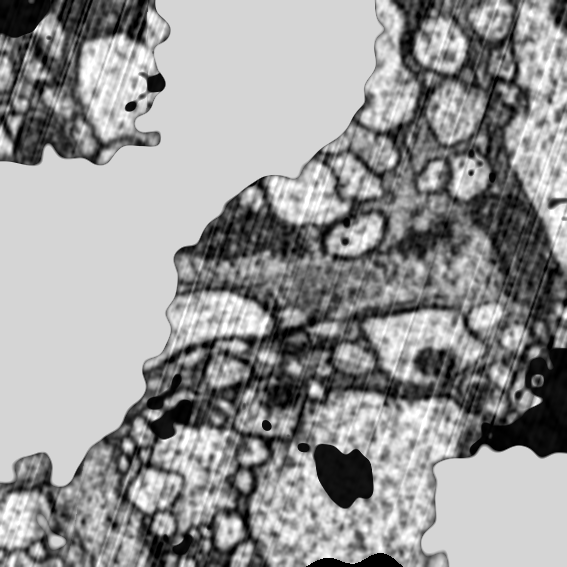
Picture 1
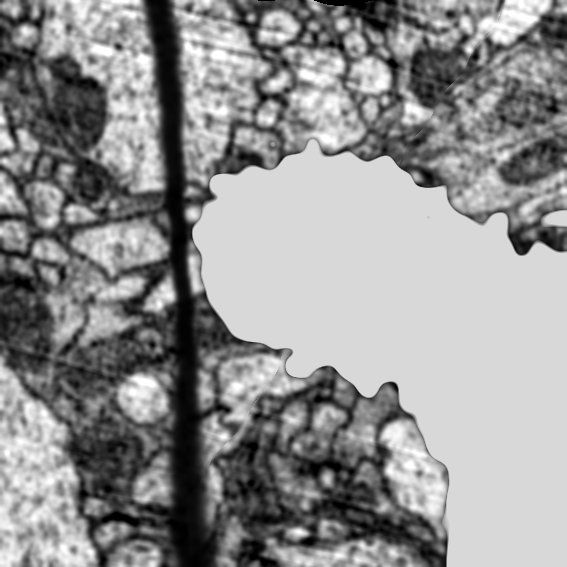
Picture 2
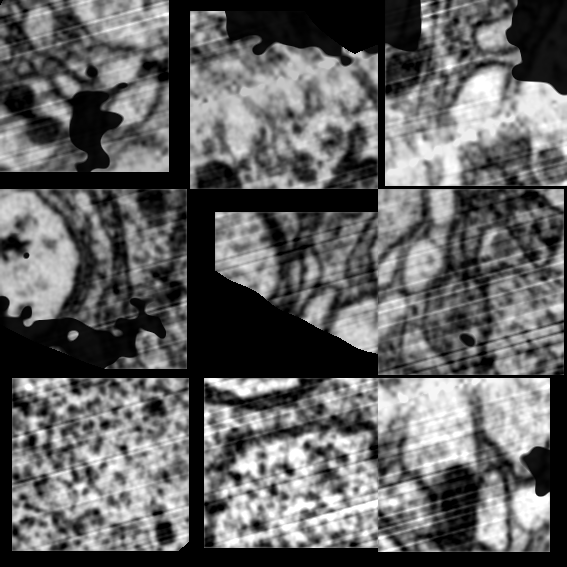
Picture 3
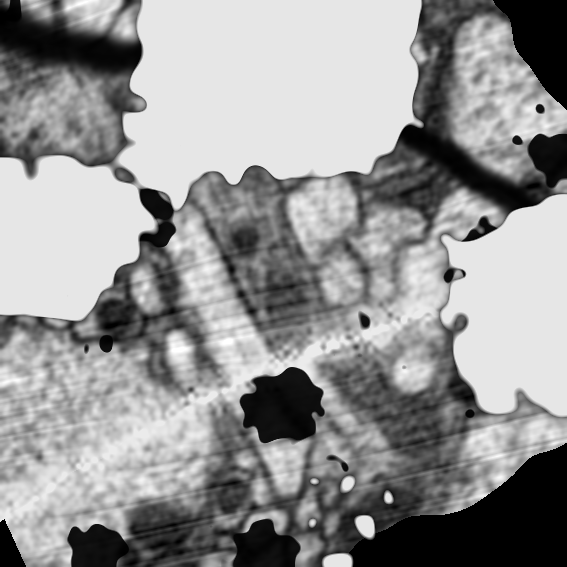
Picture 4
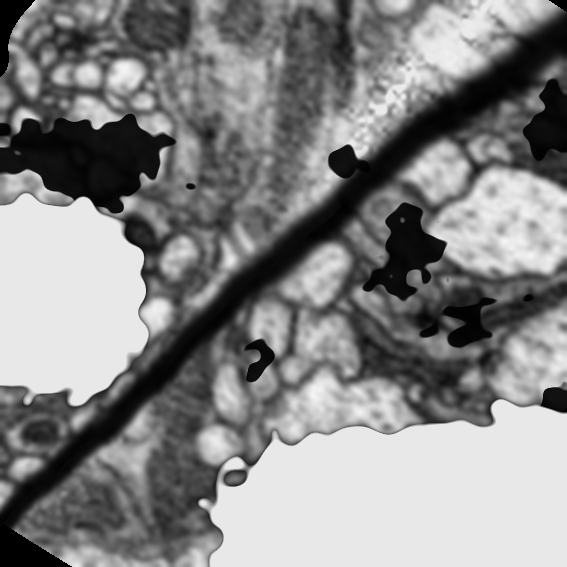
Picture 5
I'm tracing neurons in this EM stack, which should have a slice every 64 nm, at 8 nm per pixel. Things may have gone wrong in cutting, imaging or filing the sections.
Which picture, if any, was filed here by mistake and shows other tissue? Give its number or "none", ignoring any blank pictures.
3

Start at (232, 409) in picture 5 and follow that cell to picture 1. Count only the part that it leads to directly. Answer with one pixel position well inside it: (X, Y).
(360, 233)

